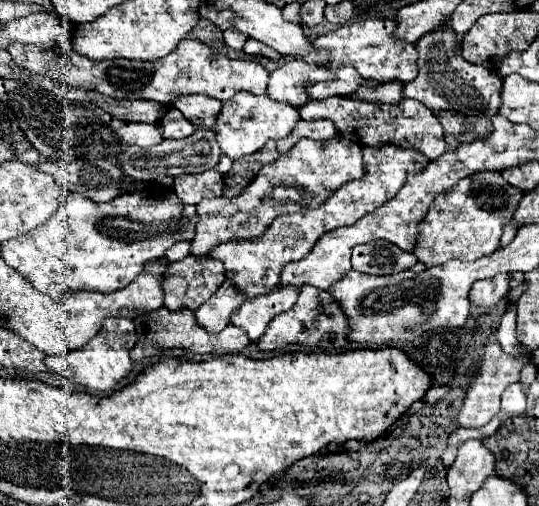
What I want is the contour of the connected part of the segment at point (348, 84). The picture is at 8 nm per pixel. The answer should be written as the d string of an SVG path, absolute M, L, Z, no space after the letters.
M339 66L335 76L325 82L307 82L307 96L309 100L325 100L331 96L351 96L357 92L359 86L377 86L369 82L353 70L353 66Z

